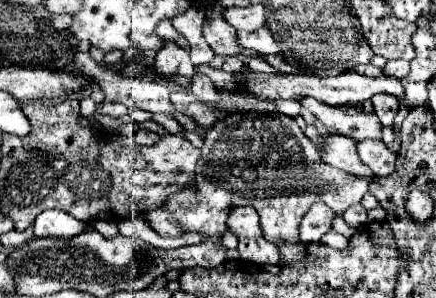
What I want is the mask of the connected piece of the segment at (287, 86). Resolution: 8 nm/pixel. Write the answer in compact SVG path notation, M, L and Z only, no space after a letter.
M253 72L249 74L249 78L241 78L237 76L239 82L243 82L247 86L247 90L255 96L263 96L263 98L303 98L303 96L313 96L321 102L327 102L331 106L341 106L341 104L361 104L365 100L369 100L371 96L379 94L379 92L387 92L393 94L397 98L403 96L403 86L395 76L379 76L379 78L367 78L367 76L359 76L355 72L347 72L347 74L339 74L339 76L293 76L293 74L259 74Z

